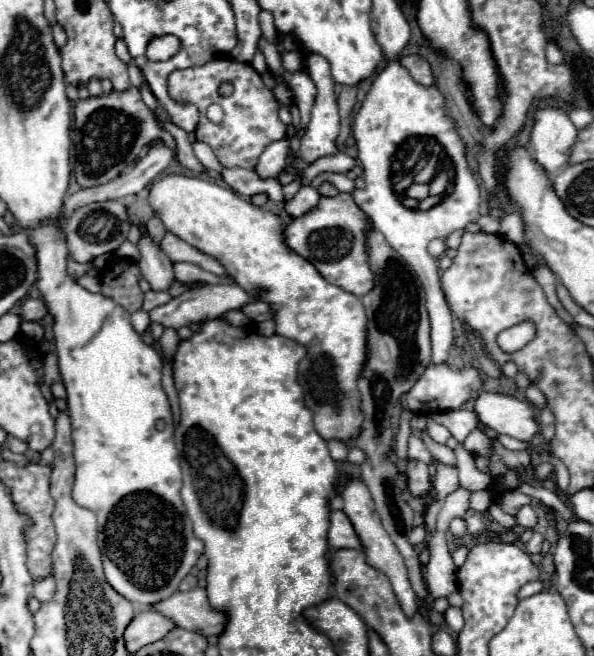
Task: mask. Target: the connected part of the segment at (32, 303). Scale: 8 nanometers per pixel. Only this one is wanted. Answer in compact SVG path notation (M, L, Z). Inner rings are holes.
M29 298L23 302L21 306L21 318L23 320L43 320L47 314L47 306L43 300L35 300L35 298Z

